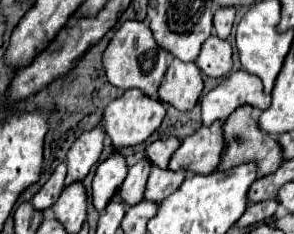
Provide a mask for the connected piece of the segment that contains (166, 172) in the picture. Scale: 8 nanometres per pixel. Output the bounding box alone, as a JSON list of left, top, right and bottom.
[145,167,187,203]

